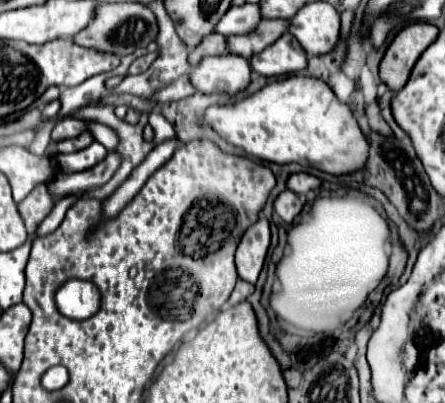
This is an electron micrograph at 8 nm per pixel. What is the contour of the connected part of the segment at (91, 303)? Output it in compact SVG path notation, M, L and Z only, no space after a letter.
M70 279L58 289L56 307L70 319L88 319L100 307L100 293L90 281Z

